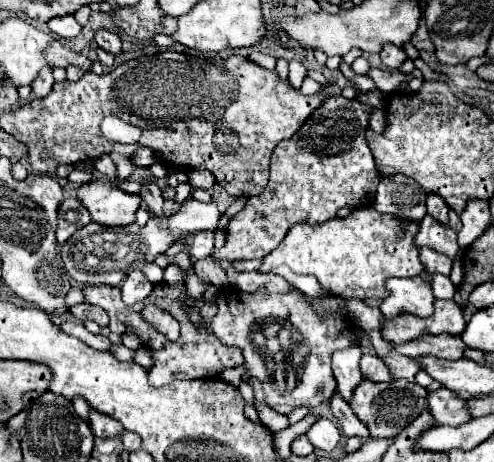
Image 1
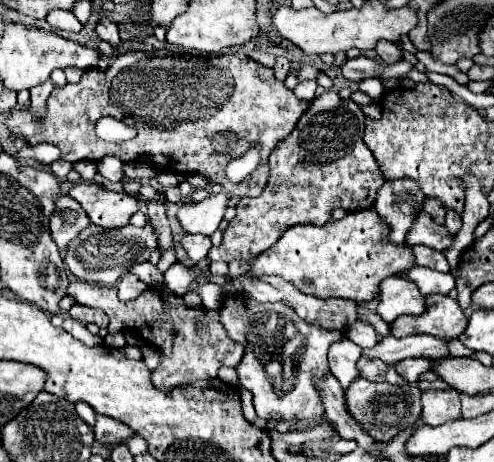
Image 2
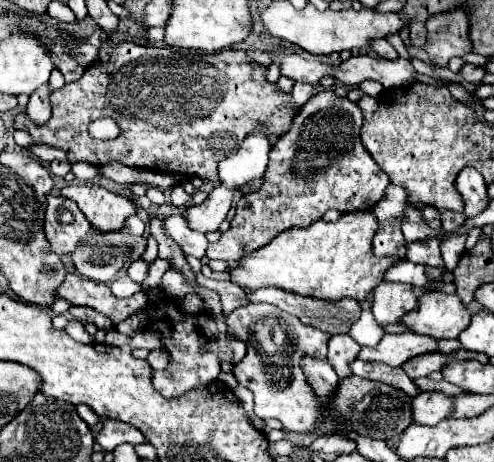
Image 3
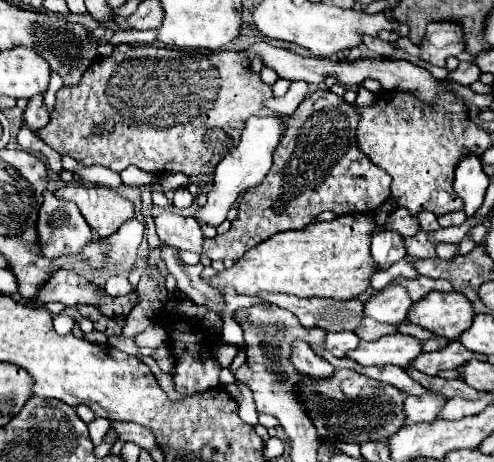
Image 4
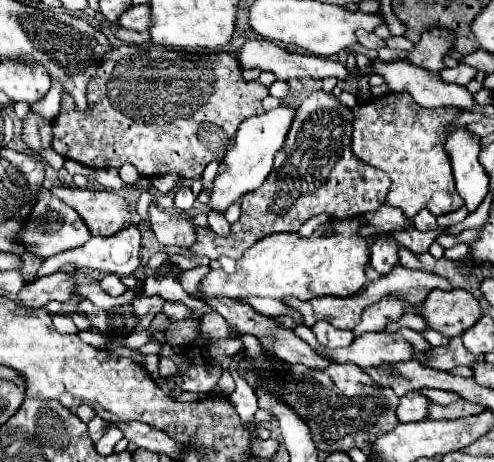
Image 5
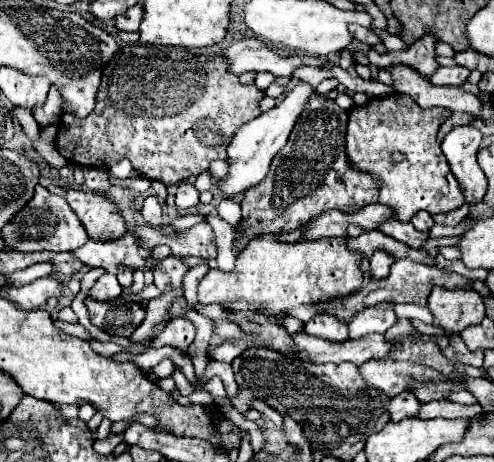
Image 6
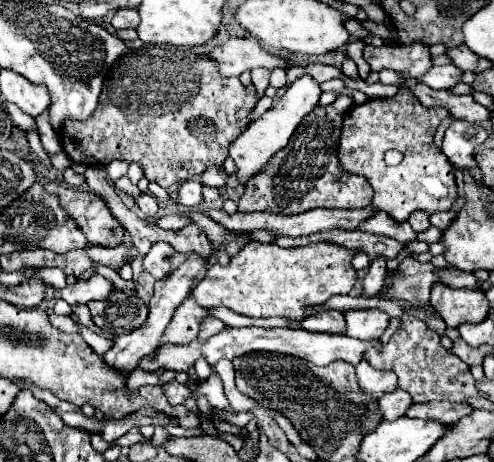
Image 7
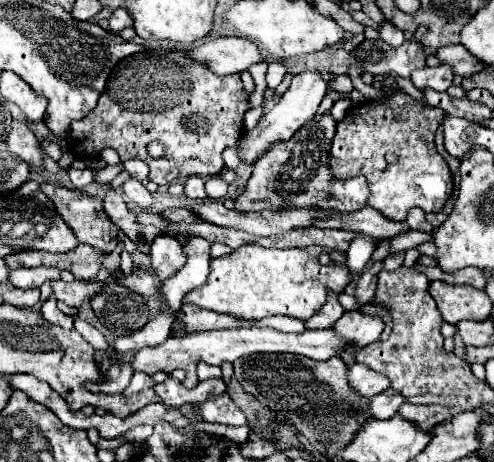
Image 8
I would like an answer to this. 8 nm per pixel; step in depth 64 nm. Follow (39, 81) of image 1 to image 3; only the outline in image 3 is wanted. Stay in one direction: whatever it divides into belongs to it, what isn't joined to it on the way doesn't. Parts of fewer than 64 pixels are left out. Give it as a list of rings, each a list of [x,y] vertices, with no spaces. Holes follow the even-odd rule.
[[[44,84],[44,88],[32,92],[30,96],[30,102],[26,106],[26,114],[36,122],[46,122],[48,116],[50,116],[50,102],[48,102],[48,96],[50,96],[50,86]]]

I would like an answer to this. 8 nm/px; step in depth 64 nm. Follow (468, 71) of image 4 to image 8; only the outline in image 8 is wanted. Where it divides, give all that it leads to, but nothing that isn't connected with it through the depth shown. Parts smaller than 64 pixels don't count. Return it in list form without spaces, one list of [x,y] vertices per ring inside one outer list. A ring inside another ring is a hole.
[[[446,64],[436,66],[436,68],[420,68],[412,74],[412,82],[416,88],[432,88],[436,92],[446,92],[452,86],[454,72]]]

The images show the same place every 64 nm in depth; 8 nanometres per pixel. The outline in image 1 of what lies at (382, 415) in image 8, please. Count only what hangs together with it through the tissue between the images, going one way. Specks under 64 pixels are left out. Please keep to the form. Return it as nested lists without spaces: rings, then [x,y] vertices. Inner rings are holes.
[[[440,388],[428,394],[428,410],[434,416],[436,424],[456,426],[456,424],[466,424],[468,420],[472,420],[466,400],[462,400],[448,388]]]

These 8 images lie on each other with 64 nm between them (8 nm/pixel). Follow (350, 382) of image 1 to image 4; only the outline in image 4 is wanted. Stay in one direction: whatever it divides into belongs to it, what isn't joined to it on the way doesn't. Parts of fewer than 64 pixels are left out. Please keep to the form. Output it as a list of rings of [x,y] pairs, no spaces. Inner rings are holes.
[[[328,332],[326,334],[326,350],[336,358],[344,358],[346,352],[354,350],[358,344],[358,336],[354,332]]]

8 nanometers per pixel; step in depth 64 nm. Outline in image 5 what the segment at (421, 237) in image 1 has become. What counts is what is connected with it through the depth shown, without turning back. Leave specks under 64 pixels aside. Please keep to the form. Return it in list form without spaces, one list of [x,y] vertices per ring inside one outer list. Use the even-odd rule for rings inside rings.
[[[380,206],[378,210],[374,212],[368,212],[364,214],[366,218],[366,226],[360,228],[360,236],[368,238],[368,236],[374,236],[374,234],[388,234],[388,232],[396,232],[396,228],[414,228],[412,220],[406,218],[400,208],[394,208],[394,206]]]

